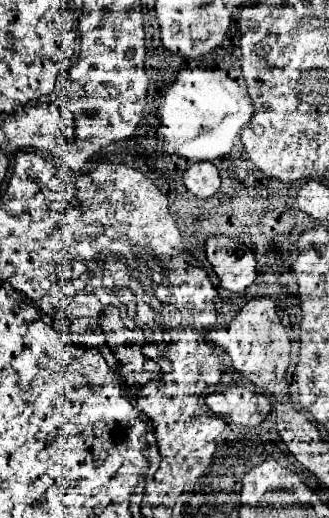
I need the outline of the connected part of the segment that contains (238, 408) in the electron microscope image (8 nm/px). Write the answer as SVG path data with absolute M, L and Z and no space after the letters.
M230 387L222 393L207 396L206 404L216 416L236 425L256 427L264 421L271 410L267 396L257 394L245 387Z

